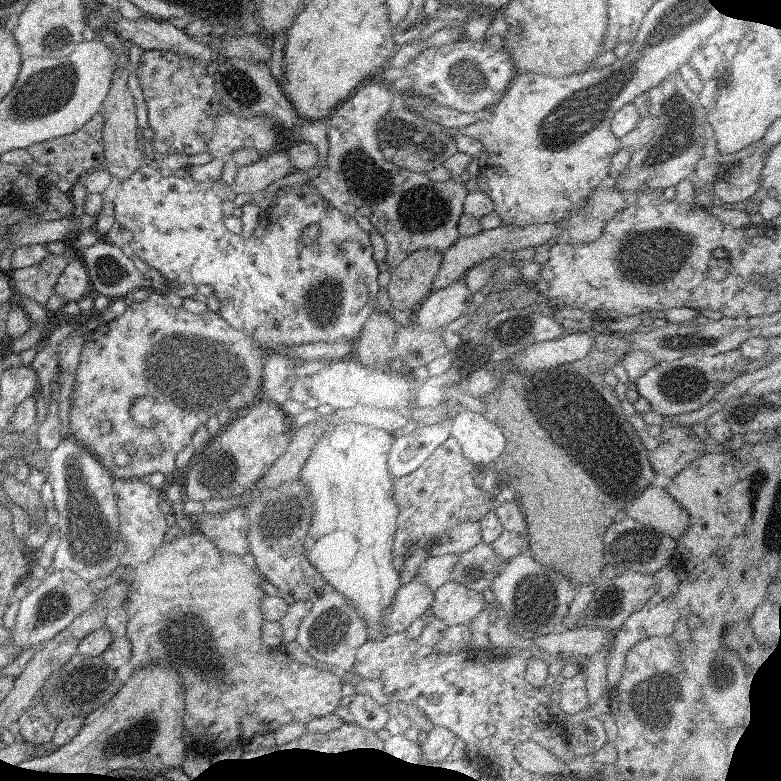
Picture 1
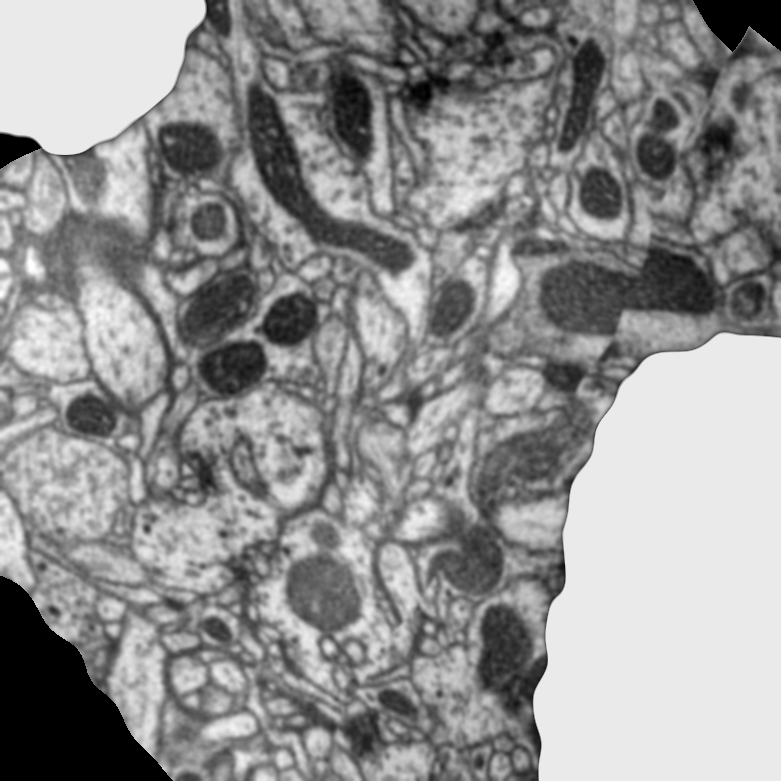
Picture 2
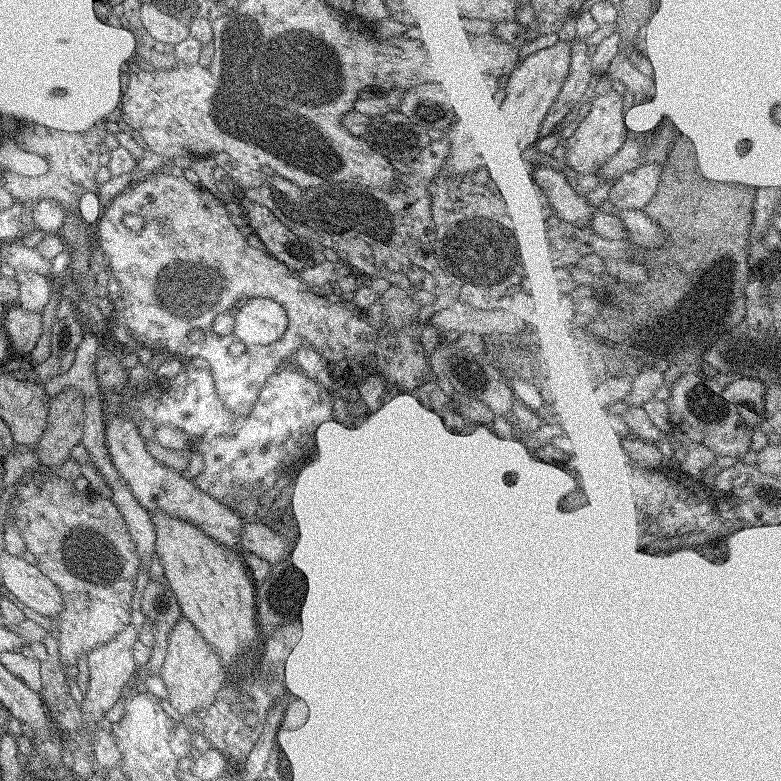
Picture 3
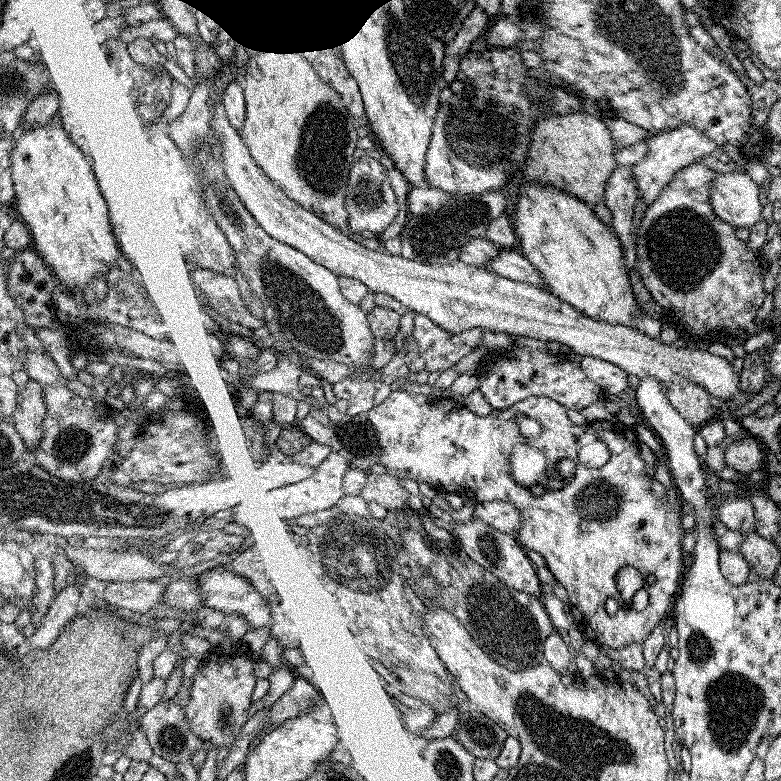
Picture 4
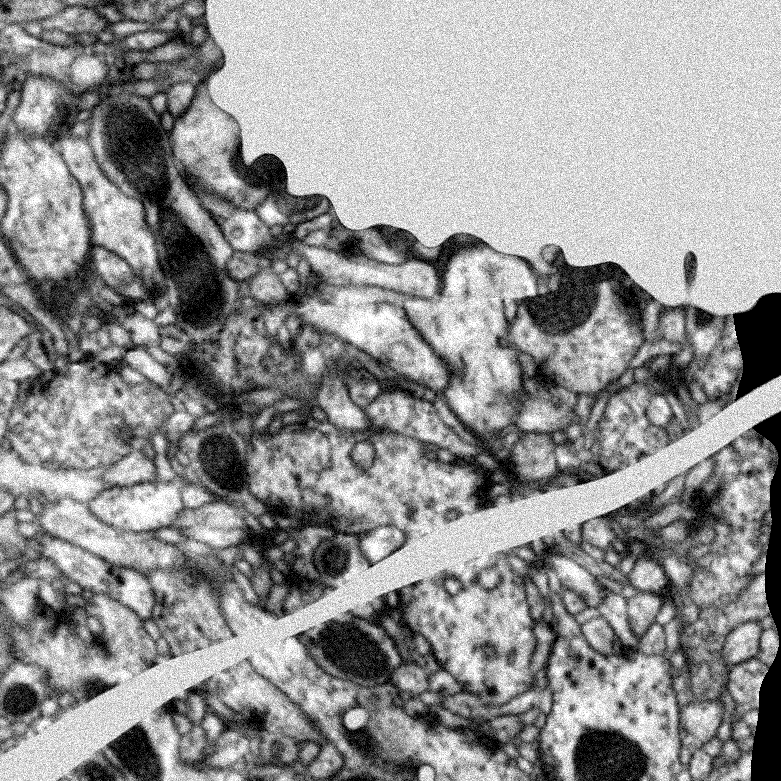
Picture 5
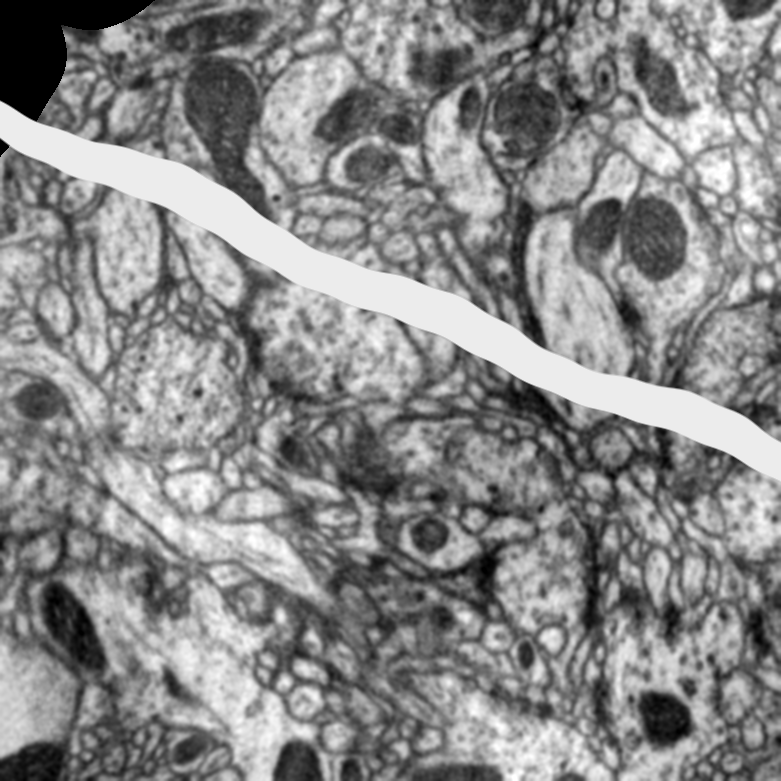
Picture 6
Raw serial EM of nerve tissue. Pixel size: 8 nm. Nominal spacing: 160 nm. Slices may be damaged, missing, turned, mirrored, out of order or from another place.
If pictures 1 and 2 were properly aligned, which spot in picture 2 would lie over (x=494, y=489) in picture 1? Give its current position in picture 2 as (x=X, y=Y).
(x=608, y=381)

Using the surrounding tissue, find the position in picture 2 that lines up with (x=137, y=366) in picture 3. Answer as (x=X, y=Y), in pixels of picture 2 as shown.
(x=234, y=566)

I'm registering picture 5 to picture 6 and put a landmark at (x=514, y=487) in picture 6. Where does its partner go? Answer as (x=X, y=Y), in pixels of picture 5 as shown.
(x=411, y=498)

